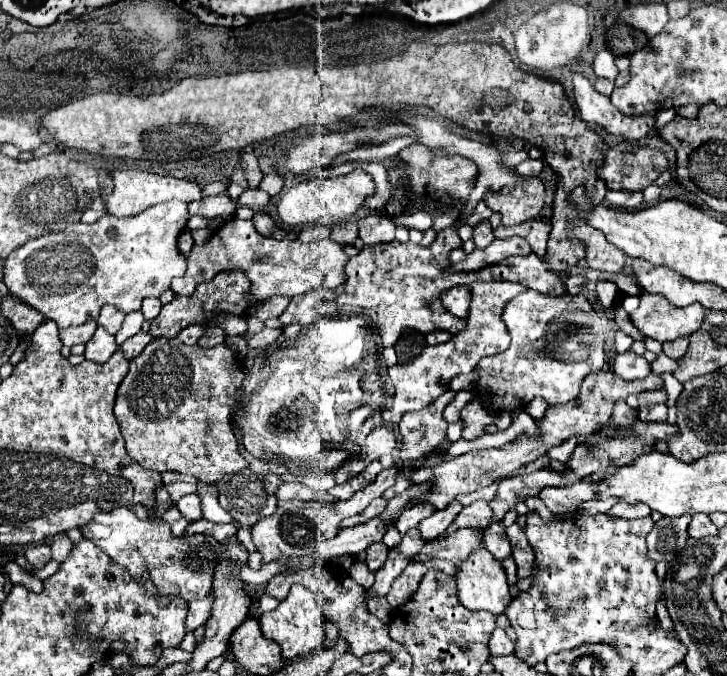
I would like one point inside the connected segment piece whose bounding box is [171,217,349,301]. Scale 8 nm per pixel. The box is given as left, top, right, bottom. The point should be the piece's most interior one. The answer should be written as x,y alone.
289,268

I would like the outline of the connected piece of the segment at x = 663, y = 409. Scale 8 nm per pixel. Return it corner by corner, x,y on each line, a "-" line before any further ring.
651,405
639,409
639,419
643,421
667,421
667,405

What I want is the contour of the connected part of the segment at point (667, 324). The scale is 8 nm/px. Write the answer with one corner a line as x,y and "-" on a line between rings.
641,293
641,305
629,317
643,335
665,343
695,333
701,327
705,309
697,303
685,309
677,309
675,305
669,305
665,297

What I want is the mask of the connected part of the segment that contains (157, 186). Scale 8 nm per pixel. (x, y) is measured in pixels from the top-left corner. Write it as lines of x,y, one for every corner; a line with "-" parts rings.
119,169
119,171
113,171
113,191
111,193
101,193
103,201
105,201
105,207
107,207
107,213
113,213
117,217
131,217
131,215
137,215
157,203
163,203
163,201
171,201
171,199
181,199
181,201
195,201
195,199
201,199
201,187
195,183
195,181
189,181
189,179
177,179
177,177
171,177
171,175
157,175
157,173
149,173
149,171
143,171
143,169

